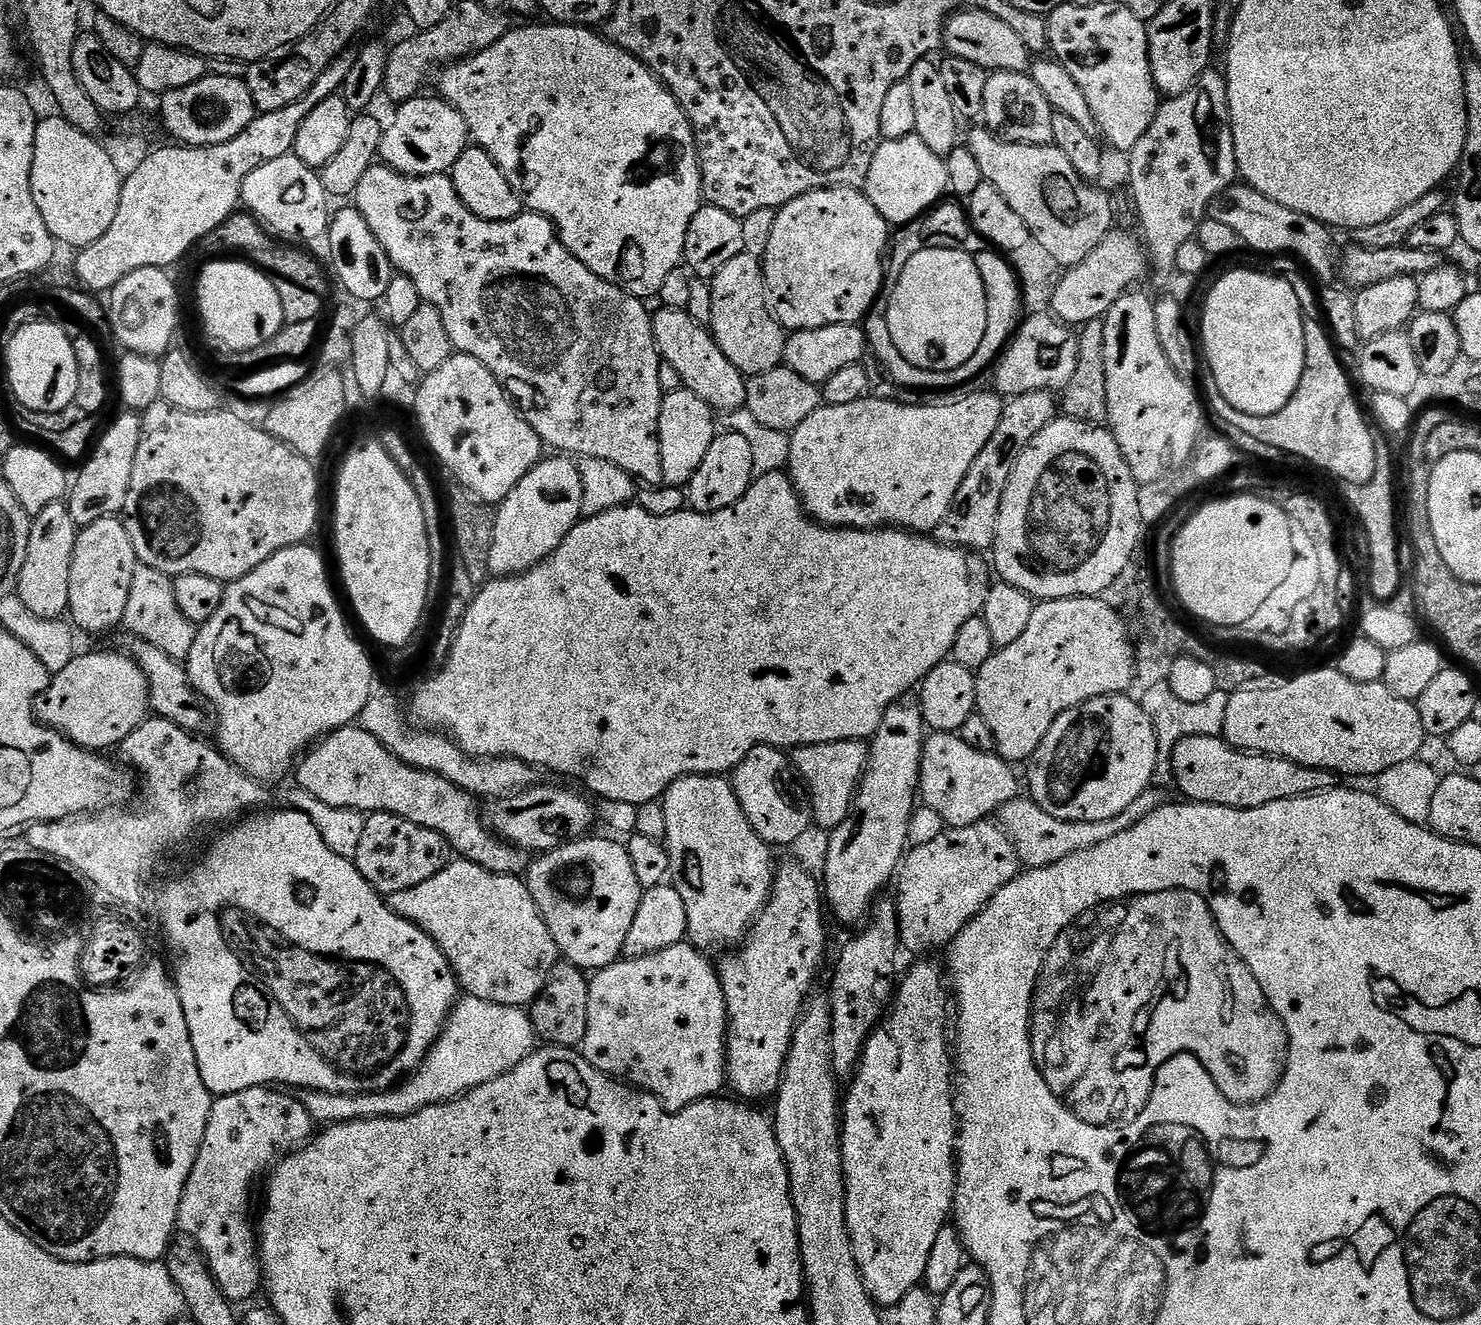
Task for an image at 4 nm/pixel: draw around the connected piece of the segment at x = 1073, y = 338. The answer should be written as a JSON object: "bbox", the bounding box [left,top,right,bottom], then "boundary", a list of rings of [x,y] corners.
{"bbox":[995,316,1079,398],"boundary":[[[1028,316],[995,365],[995,391],[1004,398],[1031,392],[1059,393],[1070,382],[1074,366],[1078,366],[1079,345],[1077,333],[1055,316]]]}

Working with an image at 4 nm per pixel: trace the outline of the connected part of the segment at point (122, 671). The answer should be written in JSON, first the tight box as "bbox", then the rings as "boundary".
{"bbox":[36,652,150,750],"boundary":[[[88,652],[85,656],[83,653],[74,657],[66,670],[49,679],[48,689],[36,700],[36,719],[55,732],[61,732],[73,744],[89,750],[115,749],[126,737],[134,734],[136,727],[150,716],[148,679],[131,656],[120,652]]]}

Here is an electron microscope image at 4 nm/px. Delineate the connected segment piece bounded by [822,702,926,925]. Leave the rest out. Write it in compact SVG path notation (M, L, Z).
M897 702L886 710L868 744L868 765L860 777L852 810L829 835L832 837L824 856L822 892L831 915L833 912L844 924L859 925L871 913L872 905L883 893L880 891L893 883L906 855L910 818L918 807L920 759L926 739L920 705L908 703Z

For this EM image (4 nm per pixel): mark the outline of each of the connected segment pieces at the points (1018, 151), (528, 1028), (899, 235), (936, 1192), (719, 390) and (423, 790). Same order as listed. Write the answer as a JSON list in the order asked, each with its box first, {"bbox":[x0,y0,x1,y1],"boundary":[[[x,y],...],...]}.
[{"bbox":[966,126,1114,270],"boundary":[[[976,126],[980,128],[976,128],[973,130],[972,133],[967,133],[966,136],[966,147],[972,151],[974,154],[974,158],[978,158],[978,166],[982,166],[982,174],[984,175],[985,181],[987,183],[990,183],[996,187],[998,190],[998,194],[1002,194],[1002,198],[1006,198],[1006,202],[1010,202],[1011,208],[1014,210],[1014,214],[1018,214],[1018,218],[1022,218],[1022,222],[1026,222],[1026,226],[1028,227],[1028,235],[1031,237],[1033,241],[1036,241],[1036,243],[1039,246],[1042,246],[1043,249],[1047,251],[1051,255],[1052,258],[1054,258],[1054,261],[1060,265],[1061,269],[1067,270],[1069,268],[1073,268],[1075,264],[1078,264],[1082,262],[1084,258],[1086,258],[1086,254],[1090,254],[1090,250],[1094,250],[1094,246],[1098,246],[1098,242],[1102,242],[1102,238],[1106,238],[1106,234],[1110,231],[1113,231],[1114,224],[1112,224],[1112,200],[1110,197],[1107,196],[1106,193],[1103,192],[1102,189],[1096,188],[1100,186],[1093,186],[1089,181],[1086,181],[1082,179],[1082,177],[1079,176],[1078,173],[1074,170],[1074,166],[1070,166],[1070,158],[1066,158],[1066,154],[1062,154],[1062,150],[1058,150],[1055,146],[1034,146],[1033,144],[1006,144],[1001,142],[993,133],[989,132],[987,127],[984,126]]]},{"bbox":[302,994,538,1125],"boundary":[[[464,994],[448,1013],[448,1021],[436,1037],[419,1068],[395,1088],[386,1092],[339,1096],[329,1092],[305,1091],[302,1099],[313,1121],[321,1125],[341,1124],[370,1118],[402,1118],[418,1110],[447,1100],[457,1100],[464,1093],[506,1074],[537,1047],[538,1037],[532,1029],[531,1015],[514,1006],[498,1006],[482,998]]]},{"bbox":[876,202,986,310],"boundary":[[[941,202],[935,208],[911,220],[909,224],[901,224],[891,233],[890,243],[886,249],[884,281],[880,292],[876,295],[876,304],[887,310],[890,306],[890,294],[894,294],[894,286],[898,286],[898,278],[902,278],[902,270],[906,270],[906,262],[914,258],[914,254],[922,254],[922,250],[962,250],[977,253],[985,251],[986,242],[976,232],[976,228],[968,219],[968,213],[956,204]]]},{"bbox":[840,958,958,1306],"boundary":[[[924,958],[899,981],[886,1015],[872,1032],[860,1055],[860,1066],[851,1081],[852,1089],[848,1097],[842,1100],[842,1131],[840,1133],[840,1157],[844,1160],[844,1193],[846,1194],[846,1222],[852,1239],[852,1249],[856,1265],[860,1268],[860,1277],[877,1305],[895,1306],[900,1303],[910,1290],[921,1287],[926,1274],[926,1262],[930,1258],[930,1249],[938,1238],[938,1230],[949,1223],[953,1215],[952,1200],[956,1196],[956,1137],[958,1135],[958,1096],[954,1091],[954,1052],[950,1047],[950,988],[946,983],[943,967],[931,964],[931,959]]]},{"bbox":[652,307,748,413],"boundary":[[[665,307],[659,311],[652,316],[652,333],[661,361],[674,366],[681,385],[698,394],[698,398],[702,398],[702,402],[709,404],[717,413],[741,411],[748,402],[746,377],[736,369],[734,362],[730,362],[730,358],[726,358],[726,354],[722,354],[711,331],[705,325],[694,322],[687,311]]]},{"bbox":[294,726,530,876],"boundary":[[[359,726],[340,728],[331,736],[312,745],[307,752],[299,757],[294,768],[295,783],[306,794],[314,794],[318,802],[326,802],[326,806],[335,808],[349,808],[355,812],[371,814],[373,812],[393,812],[396,816],[406,818],[418,826],[433,828],[442,838],[446,838],[449,849],[459,859],[469,860],[494,874],[506,874],[507,876],[520,876],[527,873],[530,863],[529,853],[522,848],[515,848],[512,844],[500,839],[491,827],[486,823],[482,815],[482,808],[478,805],[477,797],[470,792],[464,792],[458,786],[454,786],[446,778],[442,778],[433,772],[427,772],[421,768],[412,768],[406,762],[402,762],[374,734],[370,734]]]}]

